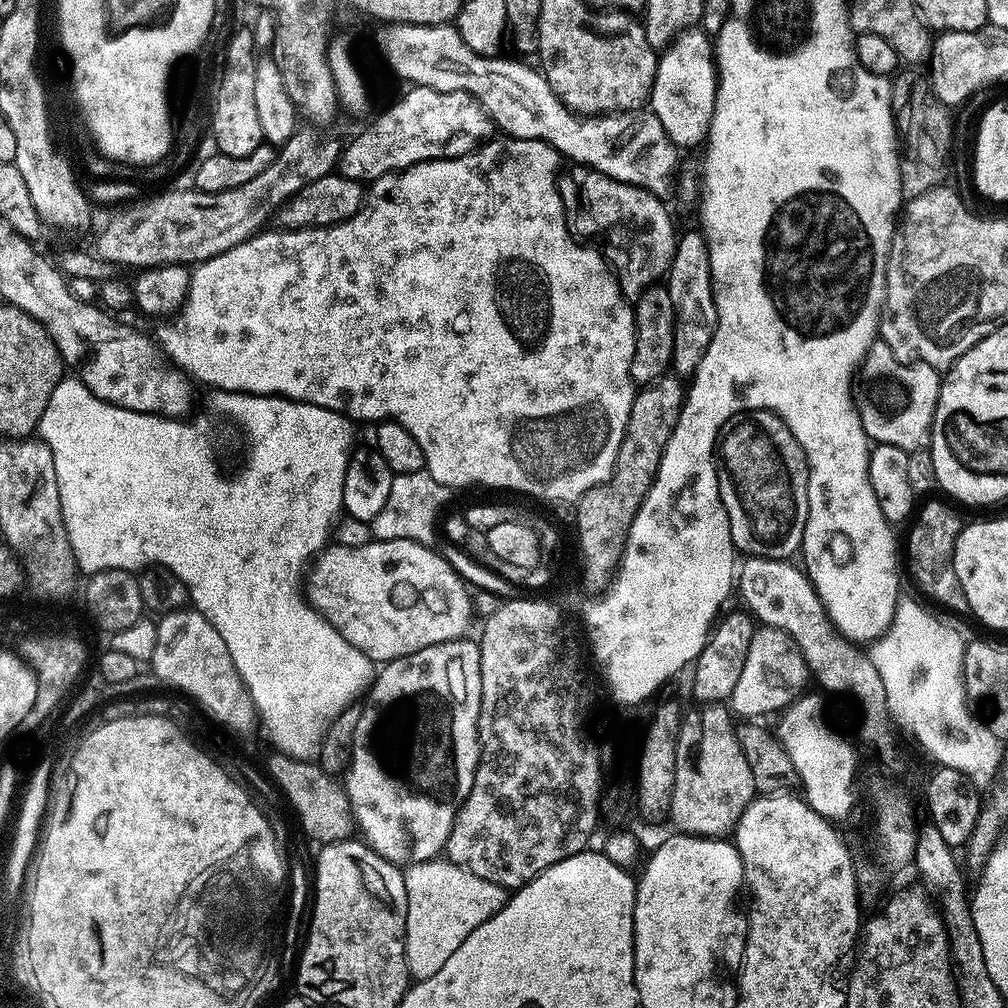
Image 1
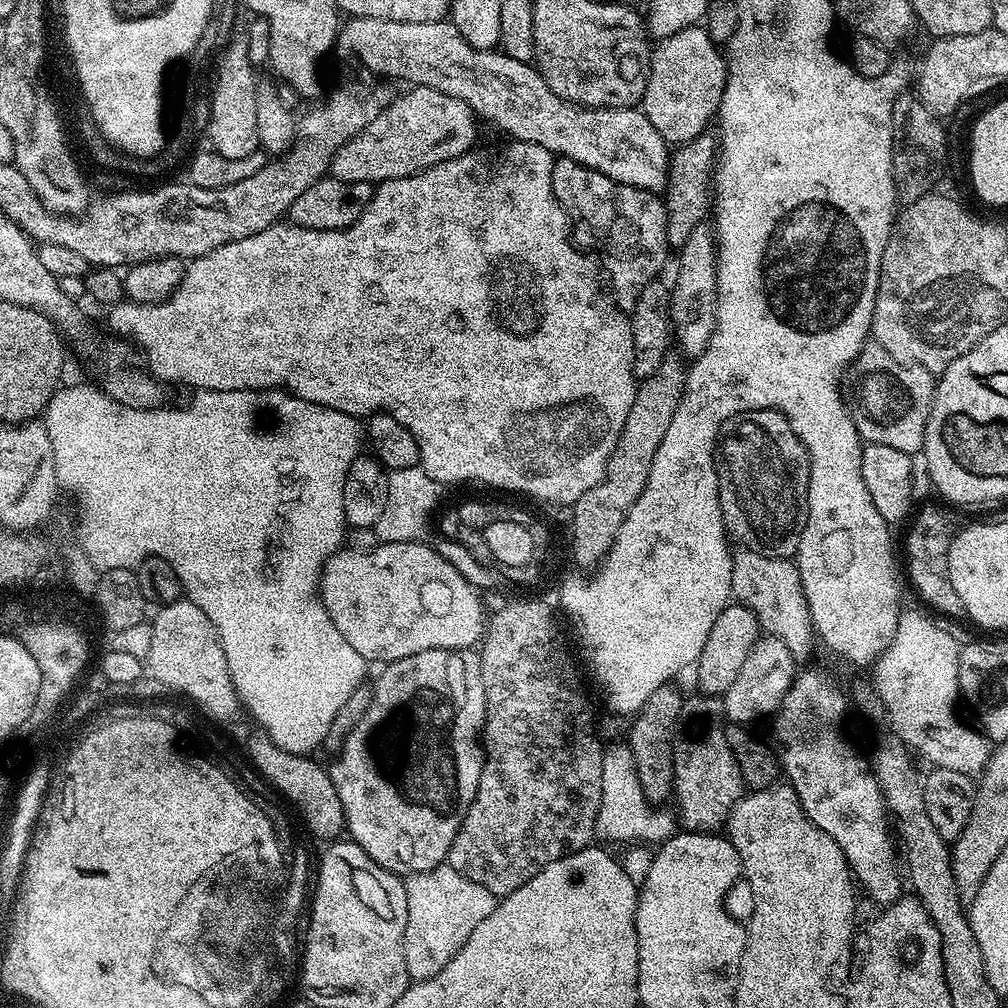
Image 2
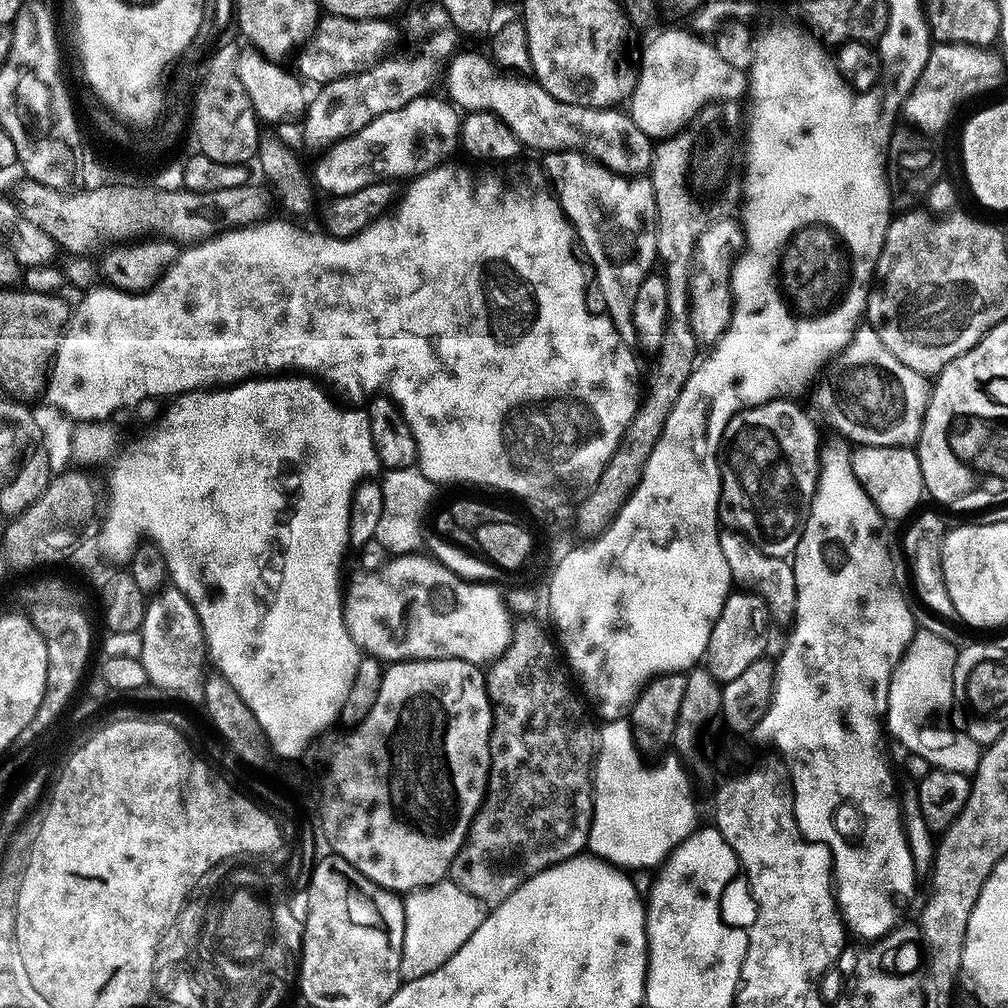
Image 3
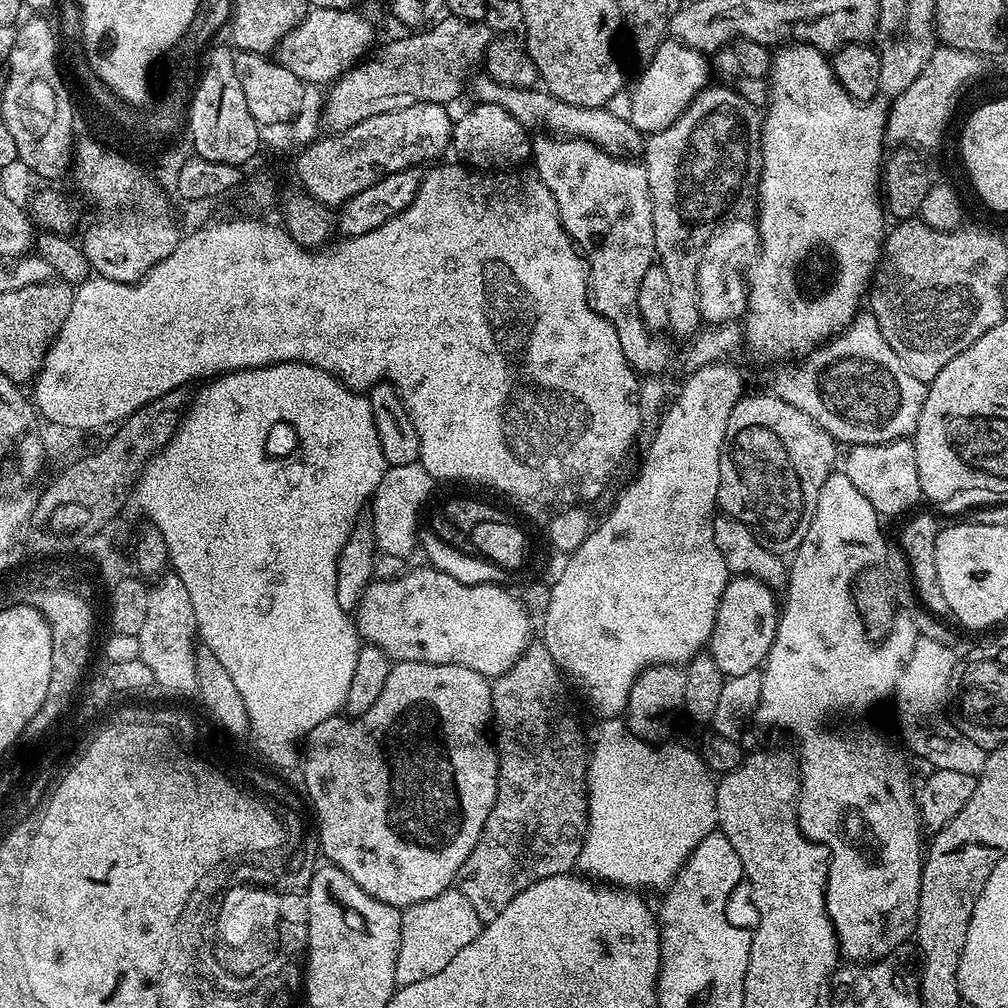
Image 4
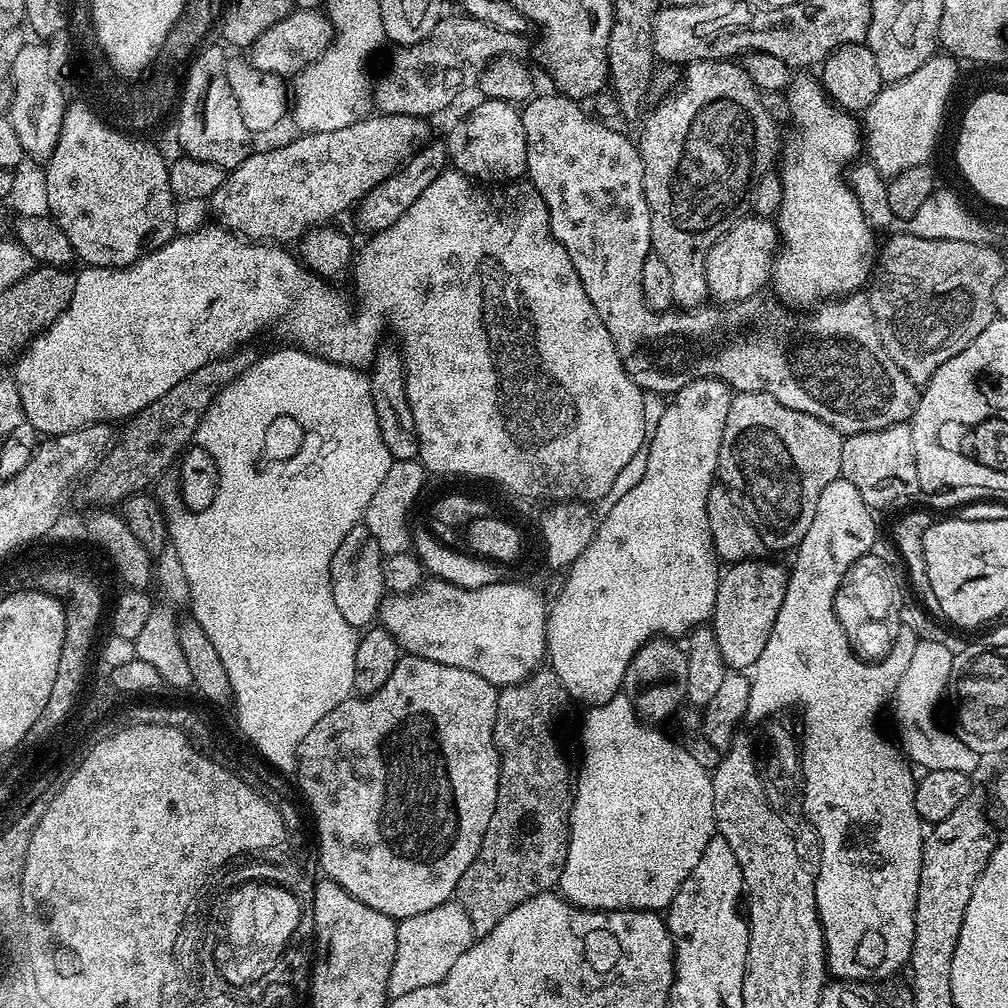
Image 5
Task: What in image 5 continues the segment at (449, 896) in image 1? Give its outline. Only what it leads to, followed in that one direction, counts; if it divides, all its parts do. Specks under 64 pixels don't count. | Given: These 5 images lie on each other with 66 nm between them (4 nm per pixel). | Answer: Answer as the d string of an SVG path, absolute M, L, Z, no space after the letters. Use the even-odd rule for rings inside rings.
M459 902L434 906L434 910L426 910L423 914L414 914L410 918L399 921L396 925L394 966L390 970L390 982L388 983L389 997L410 994L410 990L422 990L422 986L434 986L442 982L446 974L450 974L450 966L454 966L454 962L458 962L458 958L462 958L462 954L466 954L466 950L473 943L472 923Z

